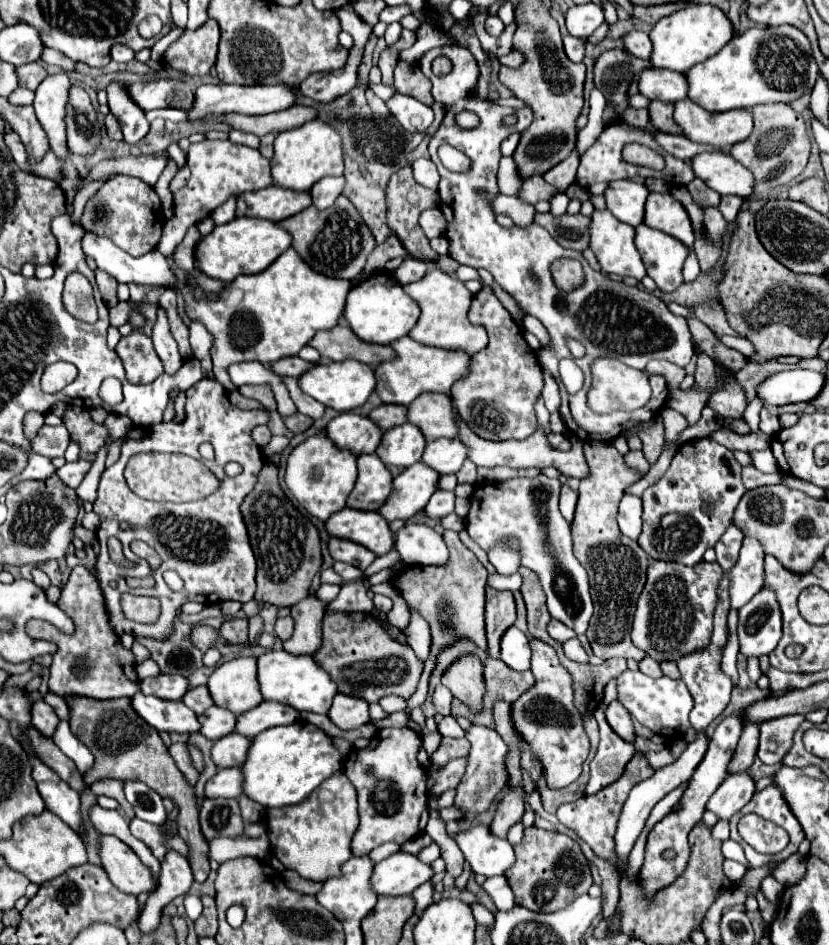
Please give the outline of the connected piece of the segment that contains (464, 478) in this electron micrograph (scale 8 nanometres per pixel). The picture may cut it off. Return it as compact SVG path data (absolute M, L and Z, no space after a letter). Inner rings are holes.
M465 460L465 464L457 472L457 480L459 480L459 484L467 484L467 482L475 484L477 482L477 468L471 460Z

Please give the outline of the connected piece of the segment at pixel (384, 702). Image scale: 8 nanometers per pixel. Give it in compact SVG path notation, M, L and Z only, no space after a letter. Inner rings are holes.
M387 696L387 698L381 698L379 700L381 708L391 714L391 712L397 712L397 710L405 710L407 708L407 700L405 698L399 698L399 696Z

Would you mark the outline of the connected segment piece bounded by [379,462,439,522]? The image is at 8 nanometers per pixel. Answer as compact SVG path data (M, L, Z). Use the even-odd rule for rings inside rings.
M417 462L393 478L393 490L387 502L379 508L379 514L387 520L409 520L425 508L435 492L437 472Z

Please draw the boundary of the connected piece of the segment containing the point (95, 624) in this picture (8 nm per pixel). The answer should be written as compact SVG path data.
M85 566L73 568L69 582L63 586L59 598L61 610L75 622L73 634L63 634L53 624L45 620L29 620L27 634L35 640L49 640L57 644L57 652L53 654L49 690L63 700L69 696L87 696L93 700L115 700L129 698L139 692L139 678L135 674L133 652L121 646L121 640L109 626L109 618L105 612L105 604L101 598L101 590L97 580Z

